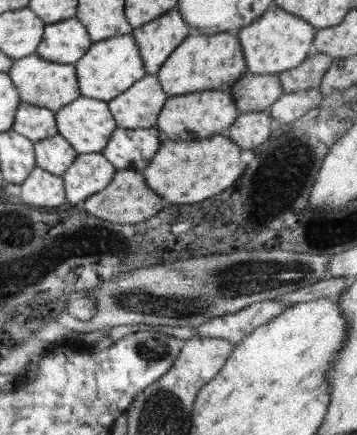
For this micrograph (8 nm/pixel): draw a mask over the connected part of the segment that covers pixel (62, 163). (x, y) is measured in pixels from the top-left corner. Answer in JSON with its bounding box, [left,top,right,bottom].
[36,133,81,176]

